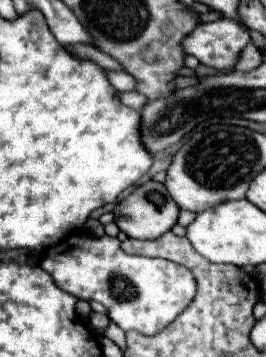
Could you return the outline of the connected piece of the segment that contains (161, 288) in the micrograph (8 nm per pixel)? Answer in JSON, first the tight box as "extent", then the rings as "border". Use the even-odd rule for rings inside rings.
{"extent":[41,232,197,334],"border":[[[85,232],[73,234],[47,250],[41,268],[49,272],[59,288],[77,298],[91,298],[107,308],[107,316],[121,330],[157,334],[173,322],[195,298],[197,280],[181,264],[163,258],[131,256],[121,252],[117,238],[93,238]]]}

